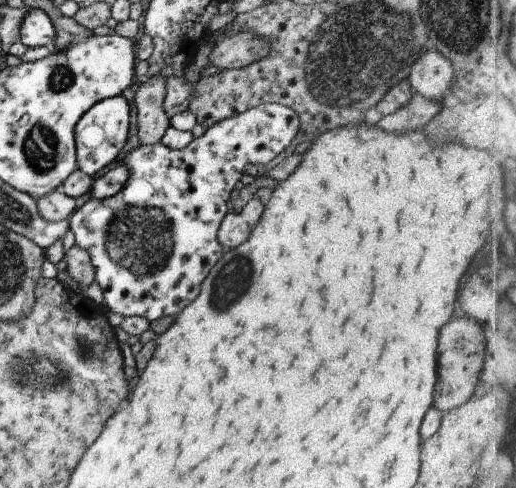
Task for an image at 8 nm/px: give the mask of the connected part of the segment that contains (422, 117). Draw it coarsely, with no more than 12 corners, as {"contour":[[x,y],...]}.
{"contour":[[412,92],[406,104],[381,116],[378,128],[418,130],[442,107]]}

